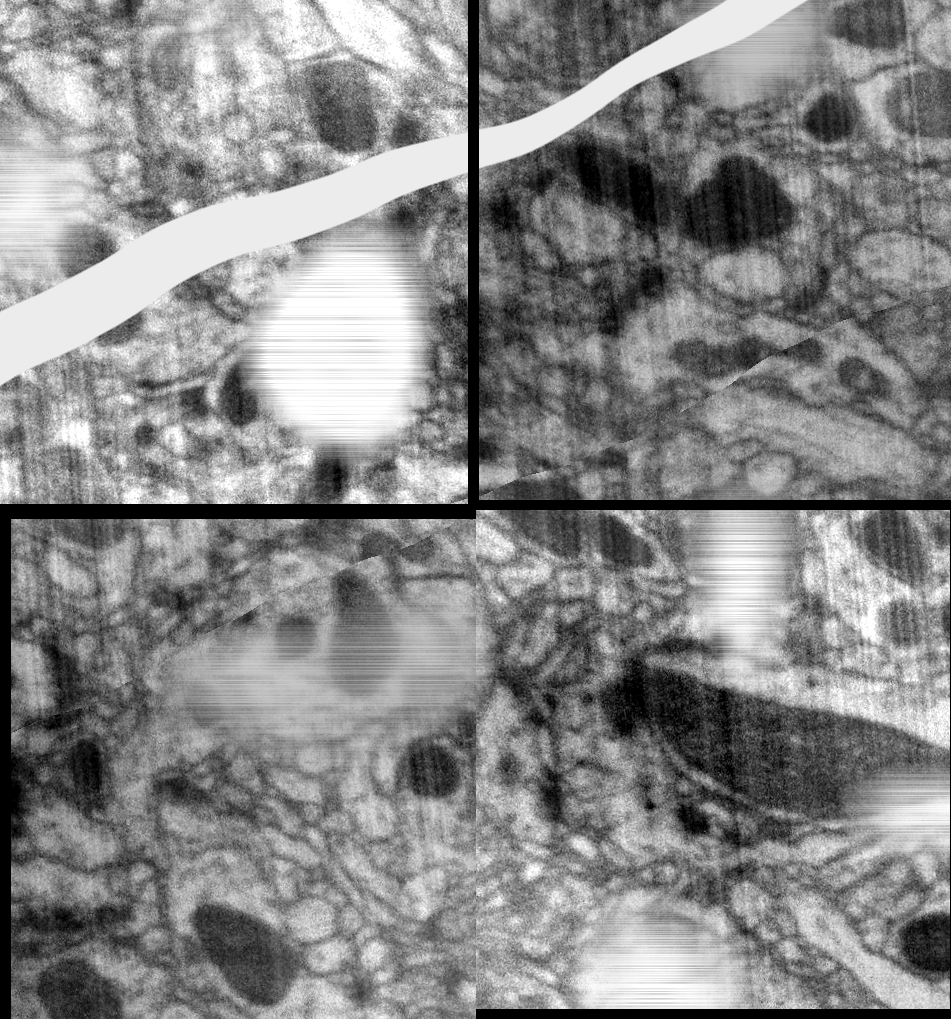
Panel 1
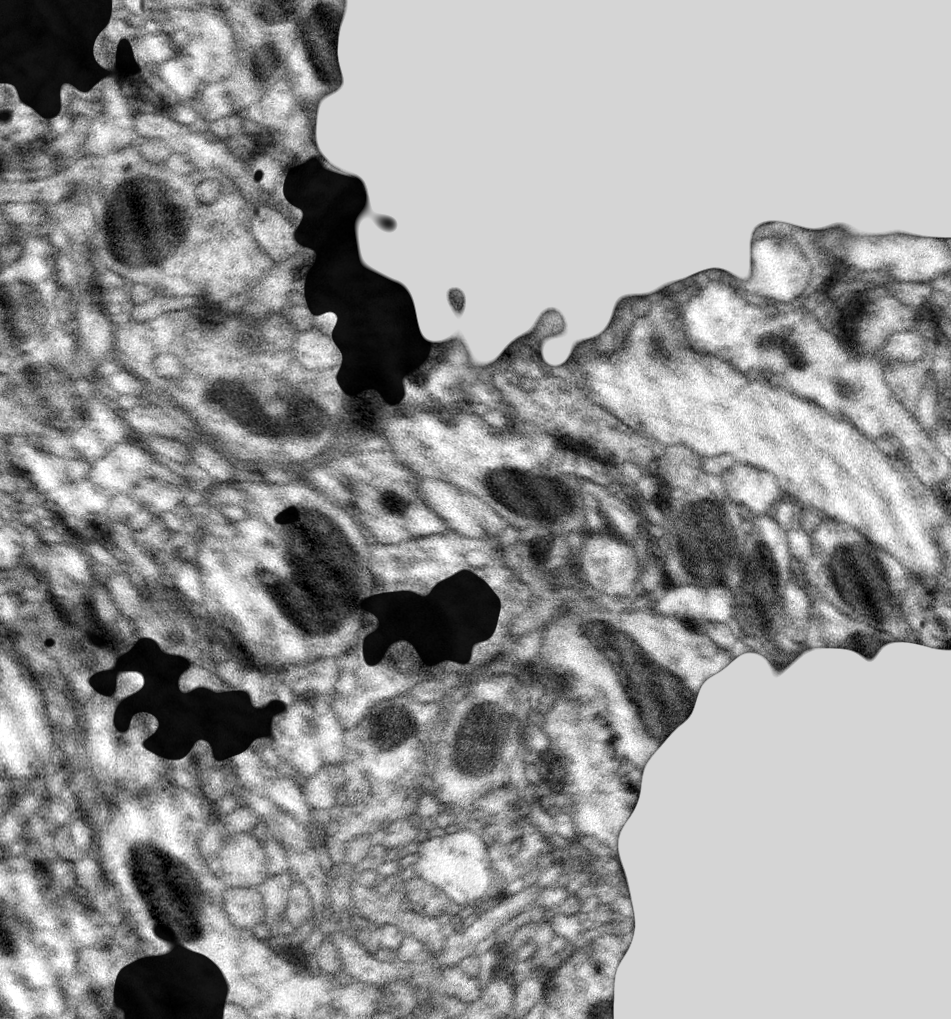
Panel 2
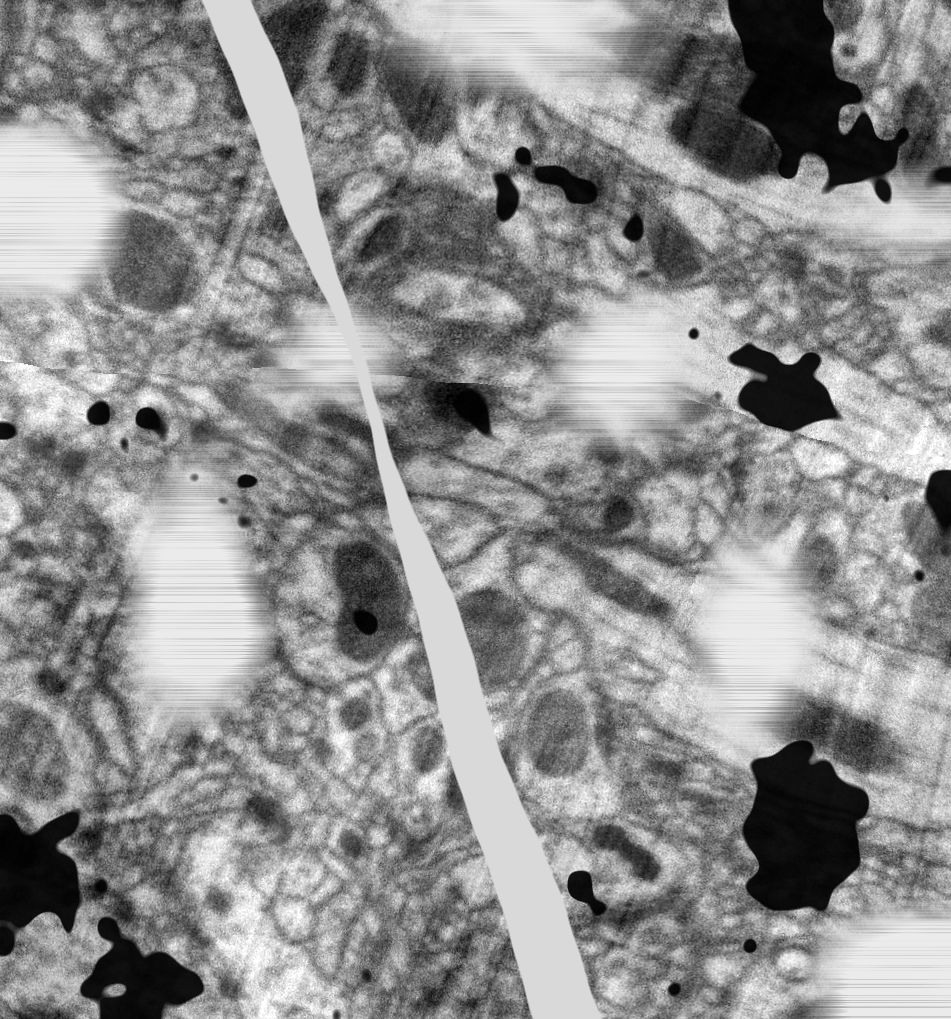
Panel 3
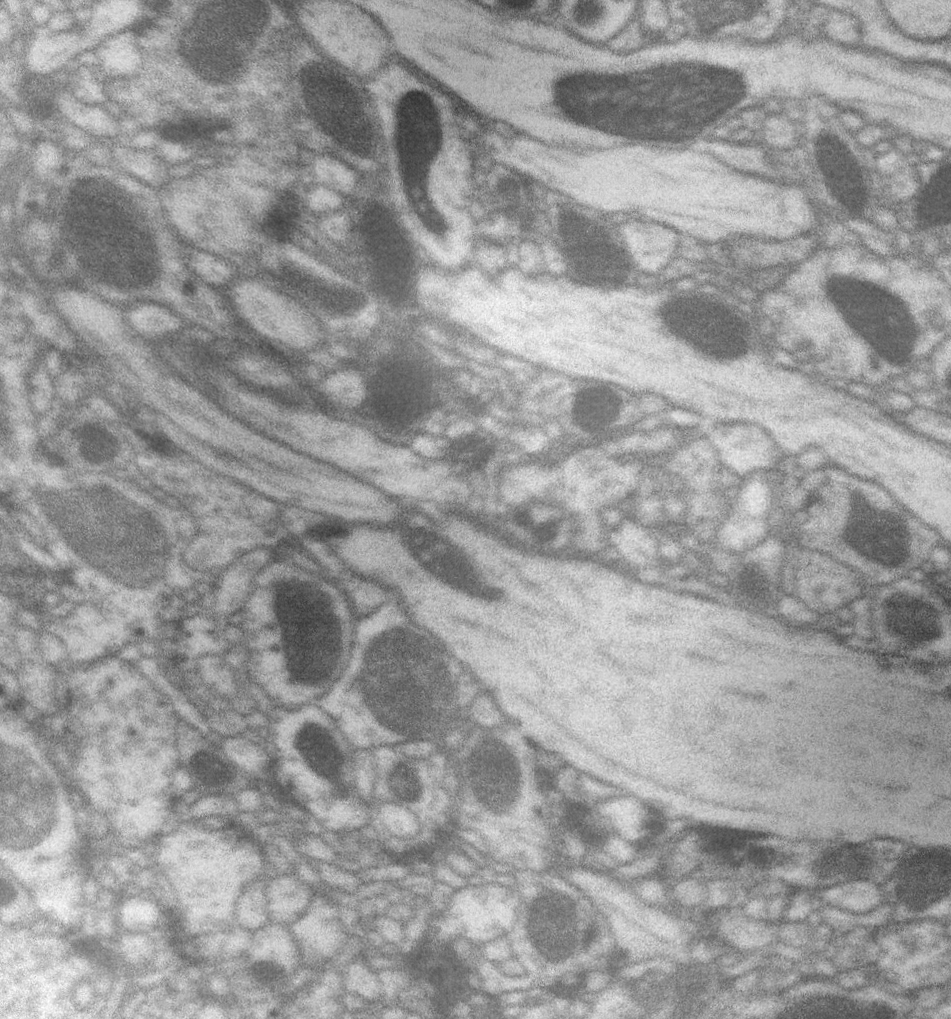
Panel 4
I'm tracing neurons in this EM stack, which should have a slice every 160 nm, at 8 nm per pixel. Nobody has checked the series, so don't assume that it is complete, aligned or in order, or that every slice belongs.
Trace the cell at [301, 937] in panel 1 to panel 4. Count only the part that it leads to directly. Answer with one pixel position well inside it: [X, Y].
[288, 896]

